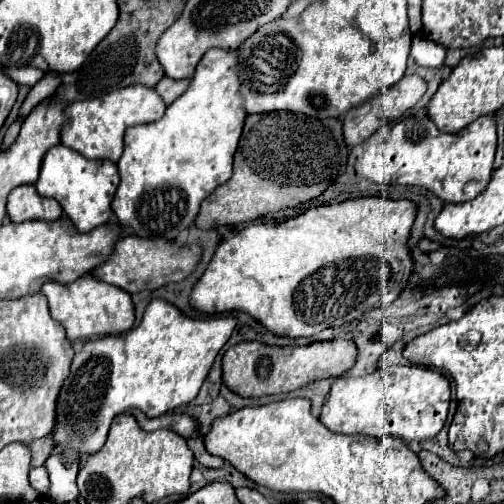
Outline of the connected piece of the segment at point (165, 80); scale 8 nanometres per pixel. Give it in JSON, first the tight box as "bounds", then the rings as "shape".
{"bounds":[156,77,190,105],"shape":[[[162,77],[162,81],[156,85],[158,95],[164,99],[166,105],[170,105],[174,99],[178,99],[190,85],[190,79],[170,79],[170,77]]]}

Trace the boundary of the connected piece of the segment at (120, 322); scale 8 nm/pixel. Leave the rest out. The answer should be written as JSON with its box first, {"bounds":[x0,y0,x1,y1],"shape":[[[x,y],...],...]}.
{"bounds":[42,273,134,341],"shape":[[[92,273],[68,285],[48,281],[42,287],[42,293],[46,293],[48,297],[52,319],[58,321],[66,329],[66,335],[70,341],[92,339],[92,337],[102,337],[102,335],[116,335],[116,333],[130,331],[134,325],[134,307],[132,307],[130,295],[116,285],[96,279]]]}

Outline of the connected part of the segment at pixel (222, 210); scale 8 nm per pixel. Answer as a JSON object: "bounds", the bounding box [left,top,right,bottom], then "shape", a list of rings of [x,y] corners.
{"bounds":[196,111,348,229],"shape":[[[272,111],[272,113],[262,113],[262,115],[248,115],[244,131],[242,131],[240,145],[238,145],[238,151],[234,155],[234,175],[232,175],[232,179],[228,183],[216,187],[208,195],[208,199],[202,201],[200,213],[196,217],[196,227],[212,229],[212,223],[216,223],[216,225],[238,225],[238,223],[244,223],[244,221],[260,219],[260,217],[264,217],[268,213],[274,213],[274,211],[280,211],[280,209],[286,209],[286,207],[296,207],[300,203],[306,203],[306,201],[322,195],[344,173],[346,159],[348,159],[348,145],[344,143],[344,137],[342,137],[342,121],[340,119],[316,119],[316,117],[306,117],[306,115],[298,115],[298,113],[290,113],[290,111]]]}

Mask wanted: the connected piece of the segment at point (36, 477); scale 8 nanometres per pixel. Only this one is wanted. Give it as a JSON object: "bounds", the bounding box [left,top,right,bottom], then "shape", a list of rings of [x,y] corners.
{"bounds":[30,467,50,493],"shape":[[[36,467],[30,471],[30,485],[38,491],[38,493],[46,493],[50,487],[48,481],[48,471],[44,467]]]}

